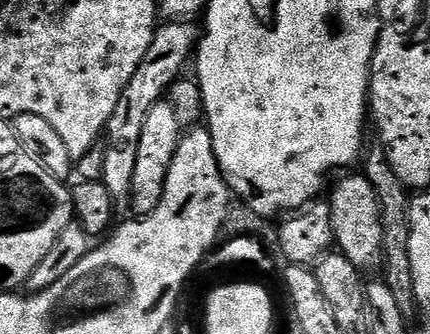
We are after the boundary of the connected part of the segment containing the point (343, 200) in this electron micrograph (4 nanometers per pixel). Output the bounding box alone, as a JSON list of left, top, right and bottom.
[328,173,384,273]

